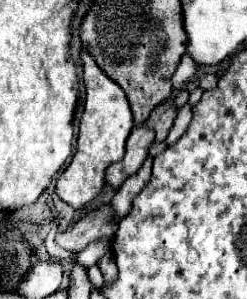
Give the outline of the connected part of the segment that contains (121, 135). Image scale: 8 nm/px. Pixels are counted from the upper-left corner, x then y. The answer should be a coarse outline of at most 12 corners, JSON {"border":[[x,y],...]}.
{"border":[[86,50],[76,154],[56,180],[74,208],[100,194],[134,128],[124,90]]}

